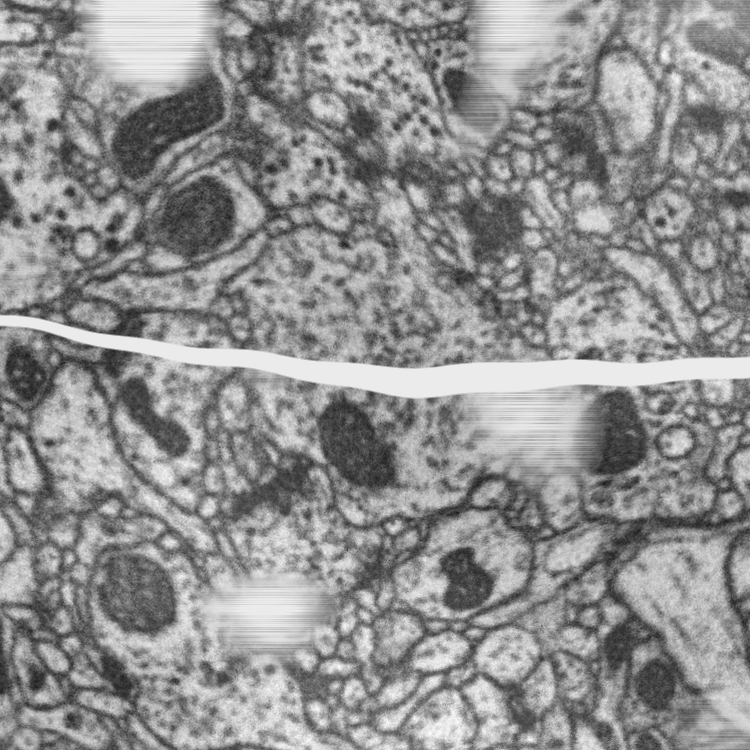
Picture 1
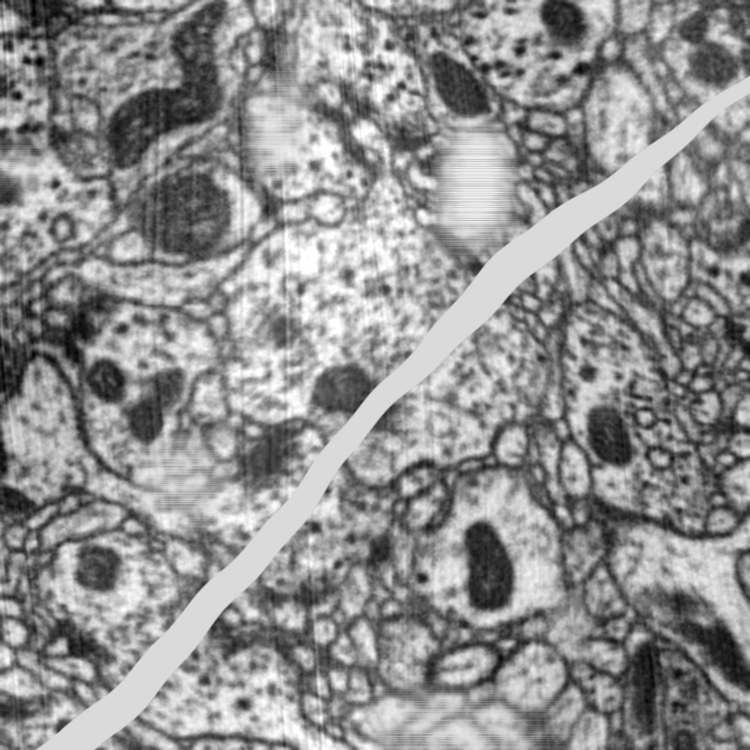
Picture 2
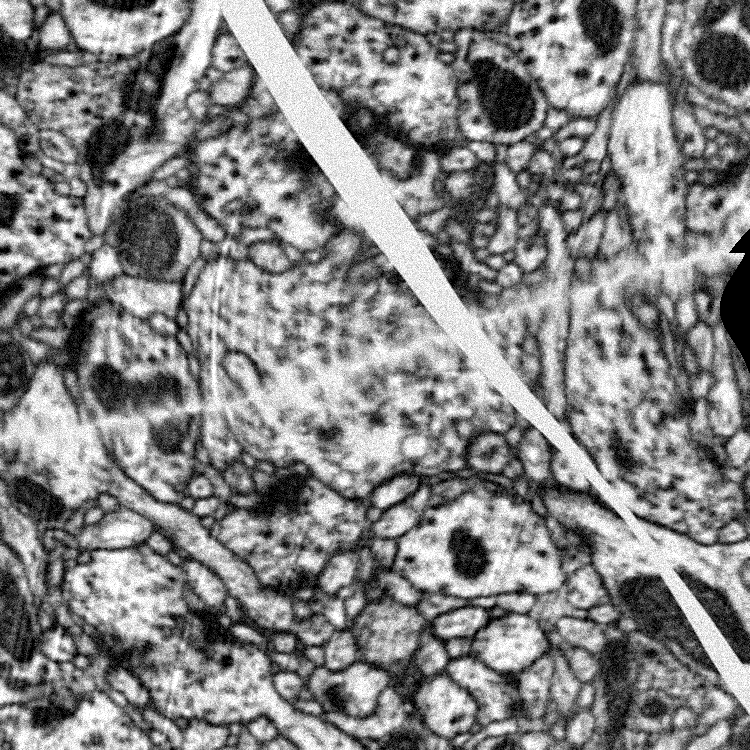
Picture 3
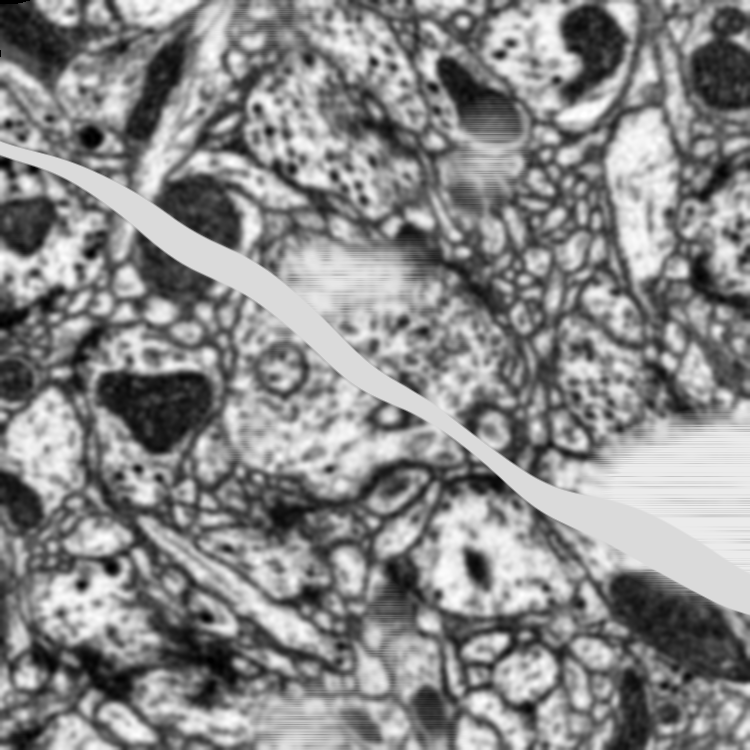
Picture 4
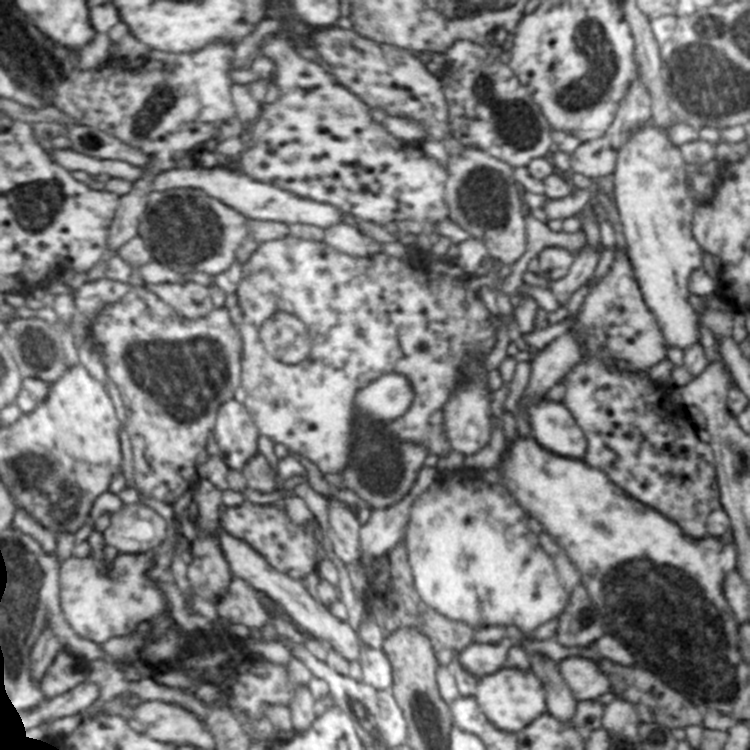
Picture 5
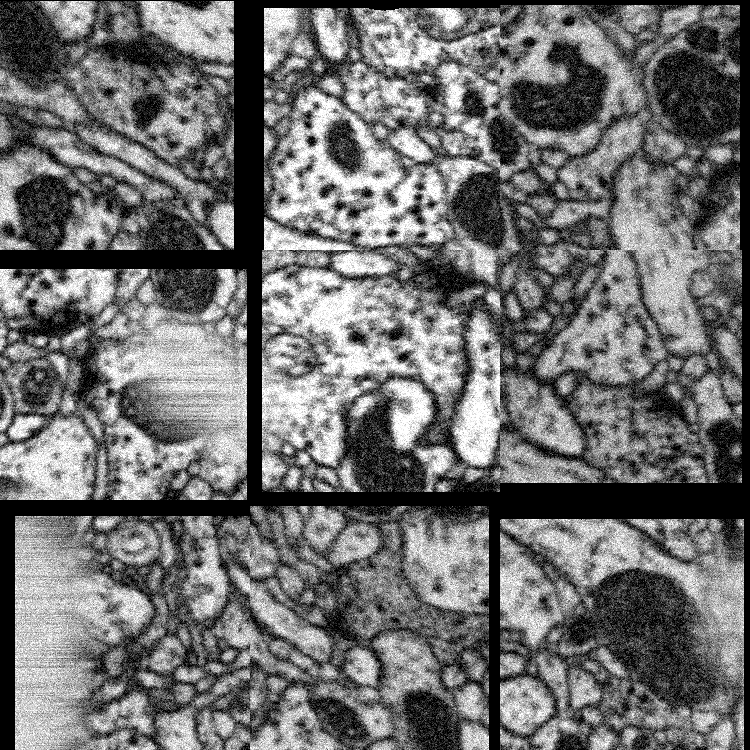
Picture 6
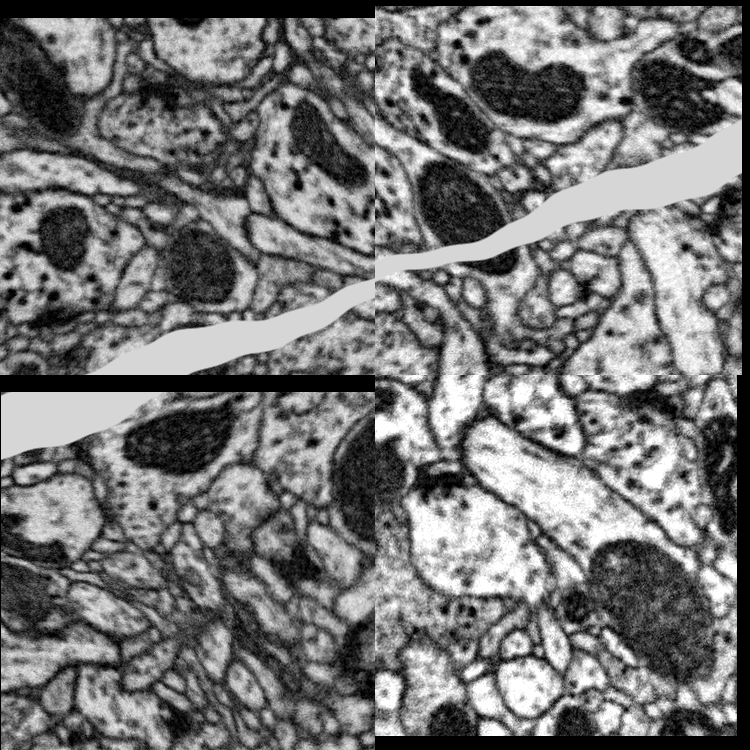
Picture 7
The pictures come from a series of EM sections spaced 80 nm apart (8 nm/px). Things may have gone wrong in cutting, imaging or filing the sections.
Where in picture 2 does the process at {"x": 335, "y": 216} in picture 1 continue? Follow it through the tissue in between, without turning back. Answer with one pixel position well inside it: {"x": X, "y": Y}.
{"x": 328, "y": 209}

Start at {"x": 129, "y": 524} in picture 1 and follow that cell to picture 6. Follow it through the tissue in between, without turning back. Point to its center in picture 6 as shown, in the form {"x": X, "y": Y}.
{"x": 135, "y": 543}

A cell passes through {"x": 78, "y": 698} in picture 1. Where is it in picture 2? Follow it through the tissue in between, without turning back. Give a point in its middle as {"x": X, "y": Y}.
{"x": 75, "y": 667}

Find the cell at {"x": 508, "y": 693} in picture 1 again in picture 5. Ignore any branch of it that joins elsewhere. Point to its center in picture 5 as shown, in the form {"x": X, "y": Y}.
{"x": 467, "y": 714}

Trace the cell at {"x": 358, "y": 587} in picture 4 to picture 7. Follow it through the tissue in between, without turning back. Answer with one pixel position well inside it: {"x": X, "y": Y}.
{"x": 343, "y": 565}

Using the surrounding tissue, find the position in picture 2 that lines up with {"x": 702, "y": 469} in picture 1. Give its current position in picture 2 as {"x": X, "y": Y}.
{"x": 685, "y": 484}

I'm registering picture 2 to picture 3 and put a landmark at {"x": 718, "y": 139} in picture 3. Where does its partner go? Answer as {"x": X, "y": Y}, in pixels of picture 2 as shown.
{"x": 718, "y": 182}

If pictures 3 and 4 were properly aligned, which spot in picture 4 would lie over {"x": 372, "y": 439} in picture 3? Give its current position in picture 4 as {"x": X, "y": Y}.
{"x": 376, "y": 437}

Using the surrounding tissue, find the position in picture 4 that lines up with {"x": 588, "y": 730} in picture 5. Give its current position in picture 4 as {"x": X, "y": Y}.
{"x": 602, "y": 708}

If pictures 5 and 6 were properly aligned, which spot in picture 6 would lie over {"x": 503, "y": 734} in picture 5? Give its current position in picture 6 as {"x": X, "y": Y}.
{"x": 513, "y": 731}

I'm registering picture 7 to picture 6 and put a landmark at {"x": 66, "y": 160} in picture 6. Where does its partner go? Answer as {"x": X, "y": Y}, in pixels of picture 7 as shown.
{"x": 86, "y": 185}

